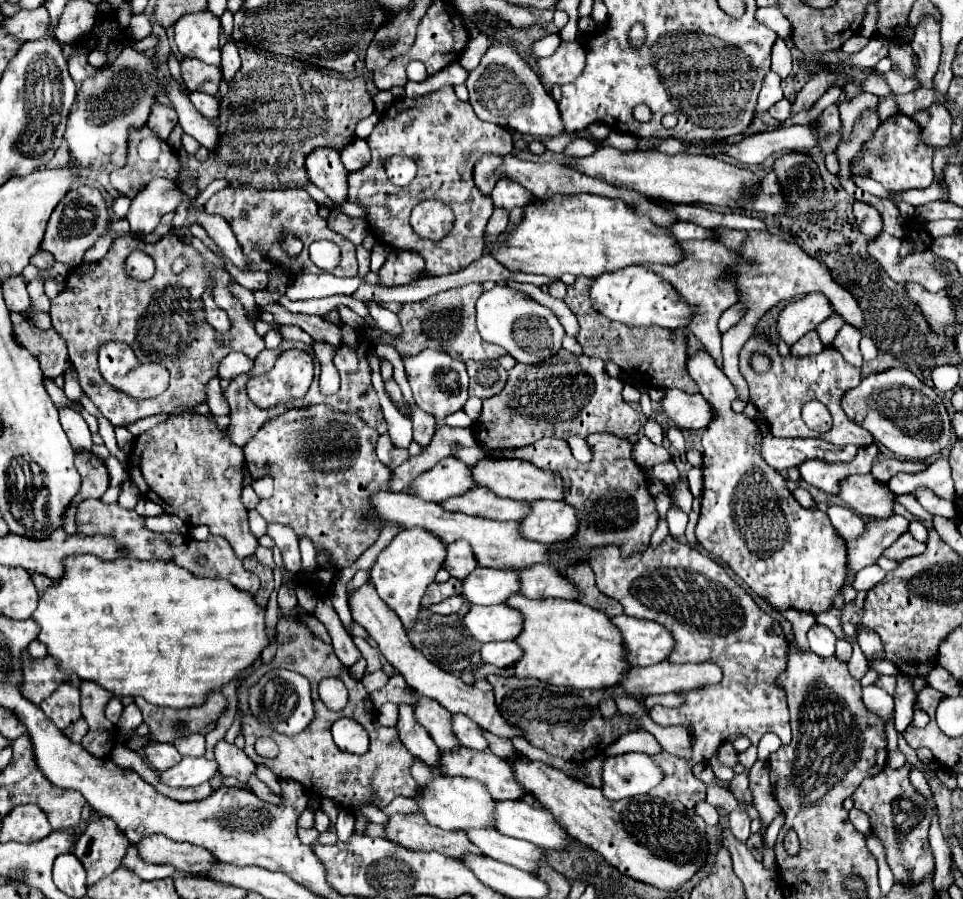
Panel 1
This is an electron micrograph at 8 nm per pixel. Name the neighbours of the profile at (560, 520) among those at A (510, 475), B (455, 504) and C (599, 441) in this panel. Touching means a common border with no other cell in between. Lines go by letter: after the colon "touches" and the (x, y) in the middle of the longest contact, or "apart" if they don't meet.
A: touches (545, 499)
B: touches (526, 513)
C: touches (578, 522)

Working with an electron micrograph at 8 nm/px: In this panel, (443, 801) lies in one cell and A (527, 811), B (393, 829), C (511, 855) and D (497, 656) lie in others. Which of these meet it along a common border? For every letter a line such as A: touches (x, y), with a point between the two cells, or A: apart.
A: touches (493, 813)
B: touches (438, 826)
C: touches (478, 828)
D: apart

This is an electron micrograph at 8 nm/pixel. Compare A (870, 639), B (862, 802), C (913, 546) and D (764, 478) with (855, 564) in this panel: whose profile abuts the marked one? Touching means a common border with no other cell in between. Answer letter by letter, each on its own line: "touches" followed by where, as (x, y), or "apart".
A: apart
B: apart
C: touches (895, 542)
D: touches (846, 558)

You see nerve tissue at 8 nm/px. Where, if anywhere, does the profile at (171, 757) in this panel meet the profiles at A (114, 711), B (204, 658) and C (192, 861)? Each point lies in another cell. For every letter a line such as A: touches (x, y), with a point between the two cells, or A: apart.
A: apart
B: apart
C: apart

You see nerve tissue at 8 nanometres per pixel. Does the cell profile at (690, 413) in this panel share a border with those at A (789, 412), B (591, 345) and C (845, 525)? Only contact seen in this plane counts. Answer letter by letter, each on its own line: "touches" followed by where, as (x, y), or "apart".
A: apart
B: touches (682, 390)
C: apart

